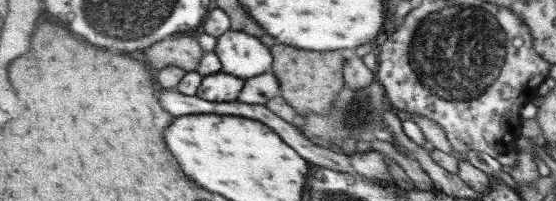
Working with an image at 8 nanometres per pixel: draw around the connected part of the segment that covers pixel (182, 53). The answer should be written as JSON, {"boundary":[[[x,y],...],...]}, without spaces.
{"boundary":[[[183,35],[169,37],[167,40],[155,43],[143,52],[143,60],[159,70],[169,66],[179,66],[187,72],[193,72],[201,67],[201,61],[206,52],[199,44],[198,35]]]}

